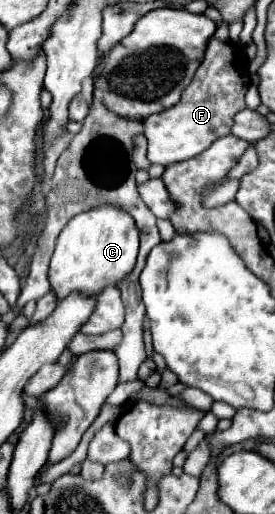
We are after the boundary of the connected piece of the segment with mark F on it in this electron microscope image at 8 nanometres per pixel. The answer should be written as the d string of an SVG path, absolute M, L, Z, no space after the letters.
M217 38L209 40L205 60L197 68L193 82L185 88L181 100L163 112L151 114L143 120L145 136L149 140L147 158L151 164L169 166L175 162L189 160L203 150L207 150L213 140L227 136L233 124L233 114L245 108L245 92L251 84L245 54L233 42L221 42Z

